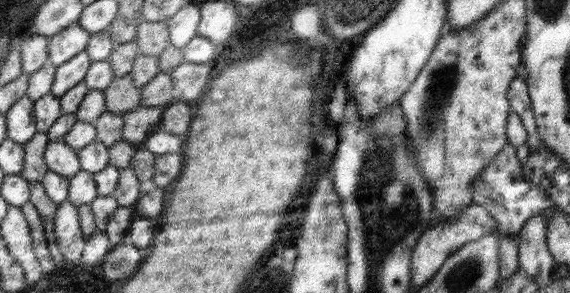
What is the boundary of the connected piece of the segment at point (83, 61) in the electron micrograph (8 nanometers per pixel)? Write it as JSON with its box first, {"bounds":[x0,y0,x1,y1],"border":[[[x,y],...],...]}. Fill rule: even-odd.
{"bounds":[50,50,92,97],"border":[[[85,50],[56,67],[50,93],[56,97],[62,97],[68,90],[83,81],[92,61]]]}

